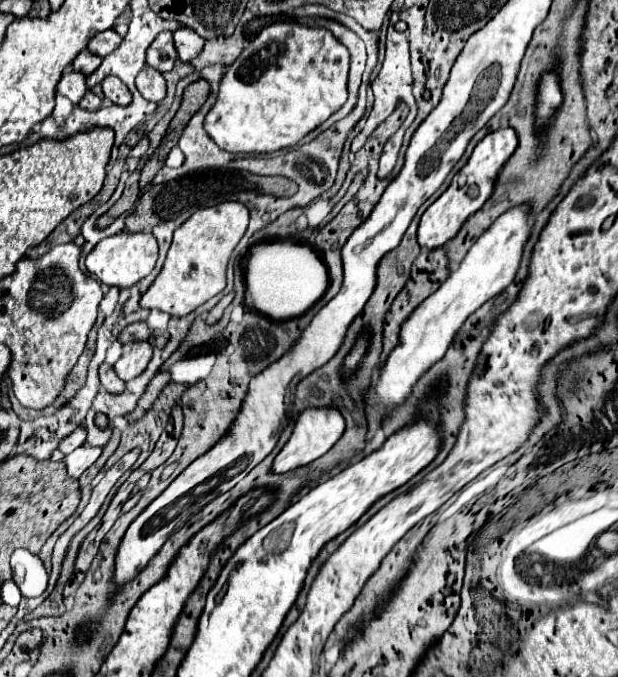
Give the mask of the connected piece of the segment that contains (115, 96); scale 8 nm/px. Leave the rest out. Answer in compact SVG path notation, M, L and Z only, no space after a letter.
M106 77L102 83L102 91L106 99L110 99L116 105L128 105L132 101L132 93L118 77Z

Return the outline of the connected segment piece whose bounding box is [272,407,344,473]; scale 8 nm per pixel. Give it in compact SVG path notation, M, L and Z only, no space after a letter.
M328 407L304 409L298 417L298 423L294 427L294 433L292 433L290 441L284 445L284 449L274 459L272 471L274 473L286 473L286 471L292 471L296 467L312 463L314 459L322 457L340 439L342 433L344 433L344 419L336 409L328 409Z

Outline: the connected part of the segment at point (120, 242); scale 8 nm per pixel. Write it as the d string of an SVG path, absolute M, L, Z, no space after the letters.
M116 233L112 237L102 239L86 257L86 269L104 285L110 287L132 287L140 279L144 279L156 265L158 259L158 243L152 233Z

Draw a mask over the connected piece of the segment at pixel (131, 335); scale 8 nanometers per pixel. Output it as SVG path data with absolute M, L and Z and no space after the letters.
M138 321L138 323L132 323L128 327L122 329L118 341L124 345L124 343L130 343L130 341L144 341L152 335L152 329L148 327L146 321Z

